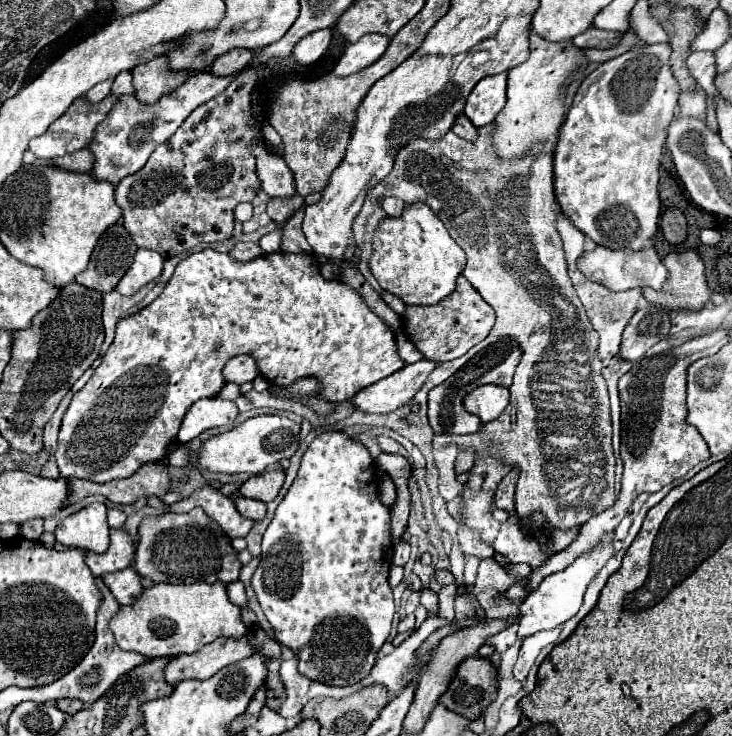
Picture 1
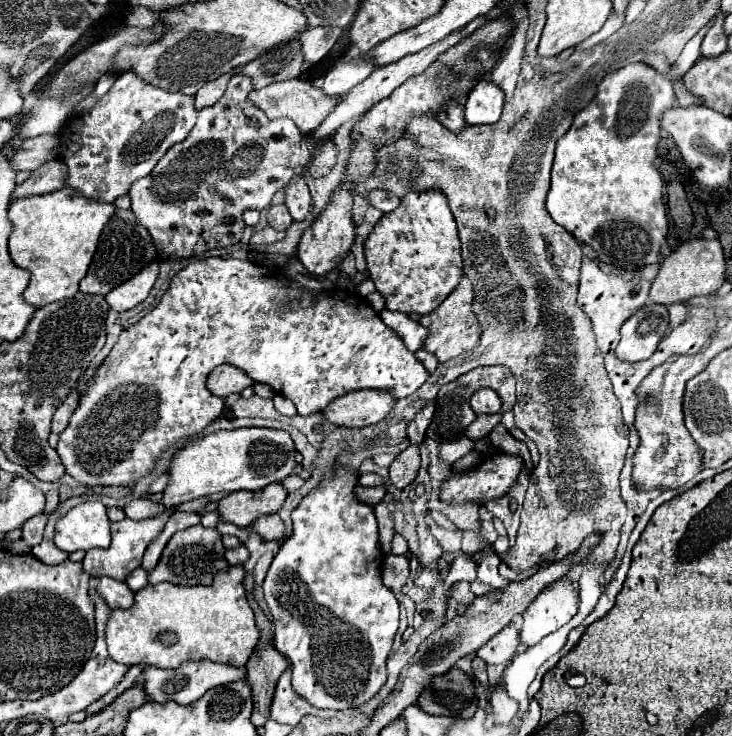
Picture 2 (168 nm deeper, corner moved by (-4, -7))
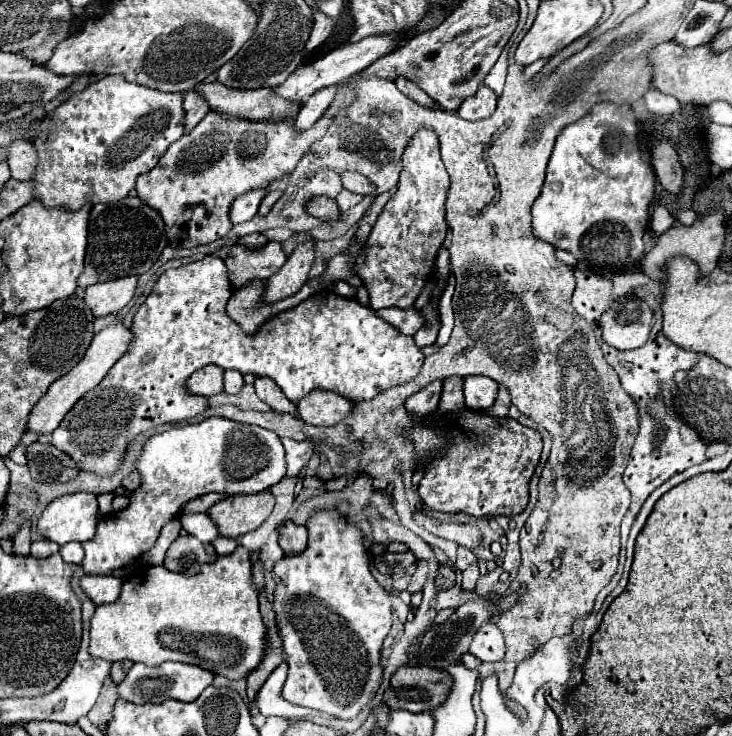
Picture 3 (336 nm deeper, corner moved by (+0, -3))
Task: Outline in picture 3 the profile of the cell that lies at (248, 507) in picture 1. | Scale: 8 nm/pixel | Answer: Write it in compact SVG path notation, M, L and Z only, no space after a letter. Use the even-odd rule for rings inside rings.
M286 522L280 530L280 546L286 552L286 556L296 556L306 550L308 544L308 530L306 526L298 526L294 522Z

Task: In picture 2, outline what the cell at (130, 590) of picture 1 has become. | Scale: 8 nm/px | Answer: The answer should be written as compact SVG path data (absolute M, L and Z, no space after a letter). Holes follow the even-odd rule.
M100 578L98 584L98 594L104 596L106 604L116 610L116 608L130 608L134 604L134 592L128 588L126 582L118 582L114 578Z

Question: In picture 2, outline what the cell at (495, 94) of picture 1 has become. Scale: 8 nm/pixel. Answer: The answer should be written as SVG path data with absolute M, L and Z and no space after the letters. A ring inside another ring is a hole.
M480 80L472 88L472 92L464 104L466 122L472 126L496 124L502 114L502 106L504 106L502 88L498 88L498 84L490 82L490 80Z

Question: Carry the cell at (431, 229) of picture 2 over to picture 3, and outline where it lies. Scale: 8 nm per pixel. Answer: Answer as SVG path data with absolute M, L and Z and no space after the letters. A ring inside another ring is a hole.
M420 128L412 136L402 154L402 166L398 190L378 216L368 236L366 252L360 256L360 266L356 266L356 274L368 288L374 310L414 306L428 276L432 276L434 260L448 228L444 204L450 178L440 158L440 140L432 128Z

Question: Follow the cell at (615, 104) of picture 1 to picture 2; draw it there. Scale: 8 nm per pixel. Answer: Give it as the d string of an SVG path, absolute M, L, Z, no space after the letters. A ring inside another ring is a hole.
M710 24L704 26L684 48L680 58L671 66L668 74L656 72L652 66L636 62L604 76L598 84L594 100L576 114L570 130L556 144L556 158L552 166L552 188L548 192L546 208L554 222L564 226L574 238L582 240L598 252L598 260L614 264L624 270L636 270L660 260L660 244L668 236L666 206L662 202L664 182L654 166L656 148L660 142L660 120L666 110L676 104L672 80L688 72L700 58L700 44Z

